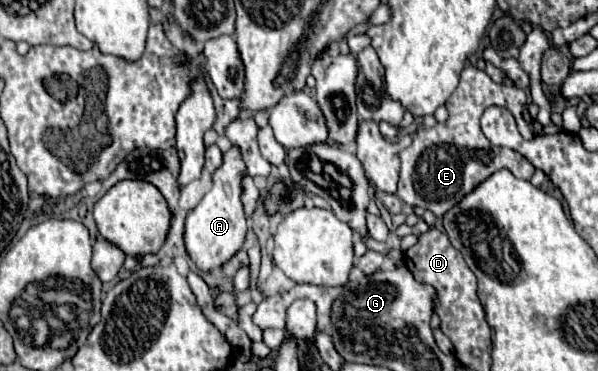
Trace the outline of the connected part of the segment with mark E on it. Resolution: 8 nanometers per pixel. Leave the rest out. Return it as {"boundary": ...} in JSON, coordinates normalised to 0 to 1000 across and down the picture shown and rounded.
{"boundary":[[[784,178],[784,183],[778,183],[778,189],[771,194],[771,221],[768,221],[768,232],[764,232],[764,243],[761,243],[761,248],[754,253],[754,264],[751,264],[751,270],[747,270],[747,280],[744,280],[744,286],[747,286],[747,296],[751,296],[751,318],[747,318],[747,329],[744,329],[744,334],[731,334],[731,340],[724,340],[724,345],[717,345],[717,350],[707,350],[707,345],[701,345],[701,356],[697,356],[697,372],[691,377],[691,388],[687,388],[687,394],[684,394],[684,399],[677,404],[677,415],[669,412],[669,431],[671,431],[671,420],[674,420],[674,442],[671,442],[671,456],[667,464],[667,501],[664,501],[664,518],[661,518],[661,523],[664,523],[664,528],[667,528],[667,534],[671,534],[674,544],[677,544],[677,550],[684,550],[684,555],[704,555],[704,561],[711,561],[711,566],[721,566],[721,571],[724,571],[724,577],[727,577],[731,588],[737,588],[737,582],[741,582],[741,577],[744,577],[747,566],[754,566],[754,561],[758,561],[758,555],[761,555],[764,544],[771,544],[771,534],[774,534],[778,523],[784,523],[784,518],[788,518],[788,512],[791,512],[791,507],[794,507],[798,496],[804,496],[808,485],[814,485],[814,480],[818,480],[818,474],[821,474],[824,464],[831,464],[831,458],[838,458],[838,453],[848,453],[848,458],[855,458],[855,464],[858,464],[858,469],[861,469],[865,480],[878,480],[878,485],[885,485],[885,480],[888,480],[888,474],[895,469],[895,458],[896,458],[890,447],[890,442],[886,442],[881,431],[878,431],[878,426],[871,426],[871,420],[868,420],[865,410],[858,410],[858,404],[851,404],[851,420],[841,420],[841,404],[838,404],[838,399],[828,399],[828,394],[821,394],[821,383],[818,383],[818,377],[811,372],[811,361],[808,361],[808,356],[804,356],[804,345],[801,345],[801,318],[804,318],[804,307],[811,302],[811,291],[818,291],[818,286],[844,286],[844,291],[851,291],[851,296],[855,296],[855,307],[861,307],[861,323],[865,323],[865,340],[868,340],[868,350],[871,350],[871,361],[875,361],[875,372],[891,372],[891,356],[888,356],[888,345],[885,345],[885,334],[881,334],[881,329],[878,329],[878,318],[875,318],[875,291],[878,291],[878,280],[881,280],[881,253],[878,253],[878,243],[871,243],[871,237],[865,237],[865,232],[858,232],[858,226],[828,226],[828,221],[824,221],[824,216],[821,216],[821,210],[818,210],[818,205],[814,205],[814,199],[808,194],[808,189],[801,189],[801,183],[791,183],[791,178]]]}

